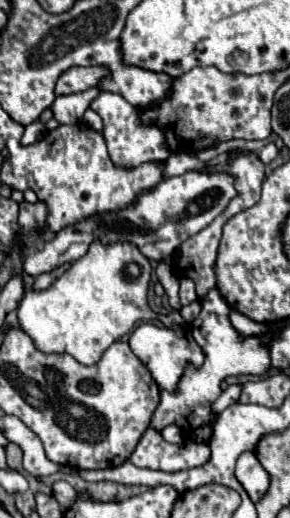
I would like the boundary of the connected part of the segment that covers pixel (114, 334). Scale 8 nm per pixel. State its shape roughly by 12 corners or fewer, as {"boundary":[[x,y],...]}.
{"boundary":[[102,246],[50,288],[18,324],[46,354],[92,366],[152,320],[152,264]]}

